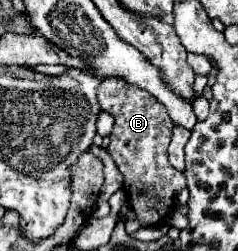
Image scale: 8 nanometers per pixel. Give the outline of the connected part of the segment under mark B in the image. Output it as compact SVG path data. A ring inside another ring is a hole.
M108 77L100 83L98 101L100 107L116 119L108 153L126 179L124 191L128 195L128 203L142 227L152 227L166 217L176 195L186 187L184 173L176 171L168 163L168 145L174 125L170 123L166 109L150 93L122 81L120 77Z

